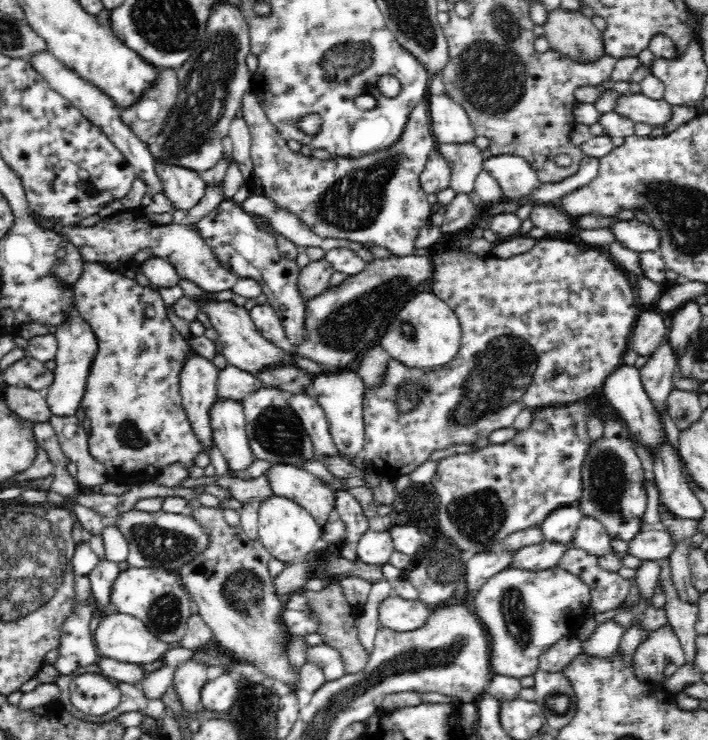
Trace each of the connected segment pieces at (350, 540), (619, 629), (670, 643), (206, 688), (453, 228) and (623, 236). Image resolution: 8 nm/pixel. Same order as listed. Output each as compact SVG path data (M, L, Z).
M334 491L333 494L335 502L332 518L340 519L346 525L344 538L348 546L357 546L360 538L369 532L368 517L362 511L362 505L356 495L352 495L350 491Z
M610 619L595 629L589 636L588 642L582 644L581 652L588 659L609 661L618 655L618 648L625 631L624 625Z
M668 623L648 634L632 656L638 679L661 687L667 673L666 660L680 668L684 660L682 644Z
M224 673L204 684L200 694L201 704L210 712L224 714L228 710L235 711L238 694L239 683L235 675Z
M458 193L450 204L445 206L443 223L439 226L442 234L454 235L468 231L480 214L480 208L474 205L466 193Z
M636 218L626 221L617 219L611 229L615 241L628 250L637 253L659 250L659 232L651 224L642 223Z

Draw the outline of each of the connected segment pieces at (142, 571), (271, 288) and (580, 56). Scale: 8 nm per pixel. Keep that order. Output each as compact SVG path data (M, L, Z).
M130 567L114 580L110 592L110 604L115 612L139 618L150 632L170 644L184 636L185 626L191 617L190 602L179 575L163 569Z
M230 200L220 202L210 214L206 214L198 222L198 231L210 250L213 250L213 255L219 264L227 268L228 272L237 274L239 278L253 278L262 285L267 298L266 303L276 311L285 328L285 347L290 353L304 357L295 352L295 348L301 345L305 339L303 324L307 301L303 294L300 294L297 285L301 269L296 261L284 258L279 253L274 237L267 232L258 230L250 213L247 213L241 205Z
M559 6L549 10L546 22L543 24L544 34L553 50L566 55L570 61L588 63L598 61L606 55L602 32L582 12L568 12Z

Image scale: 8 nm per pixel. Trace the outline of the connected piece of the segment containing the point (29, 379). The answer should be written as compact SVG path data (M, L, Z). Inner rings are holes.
M27 355L8 365L3 372L6 385L44 392L54 382L54 373L44 363Z

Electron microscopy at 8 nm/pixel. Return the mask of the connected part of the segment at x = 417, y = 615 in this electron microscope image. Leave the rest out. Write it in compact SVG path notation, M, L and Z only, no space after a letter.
M390 594L379 604L378 620L382 627L396 632L408 632L424 626L428 622L431 606L416 600L403 599L398 594Z

